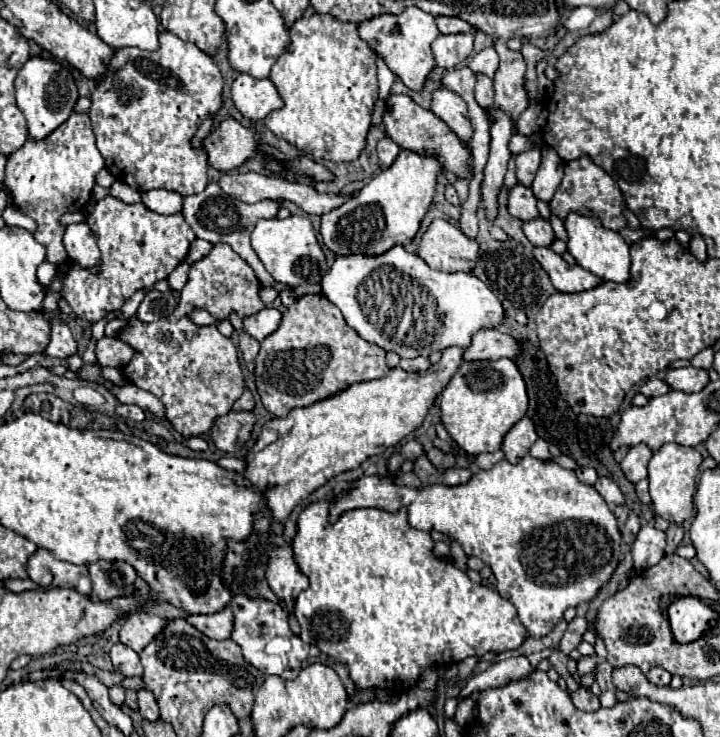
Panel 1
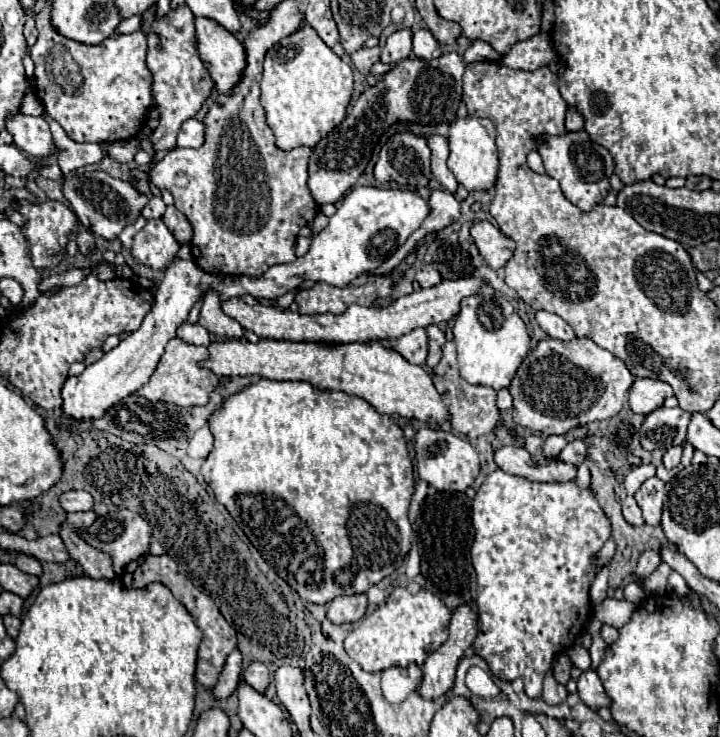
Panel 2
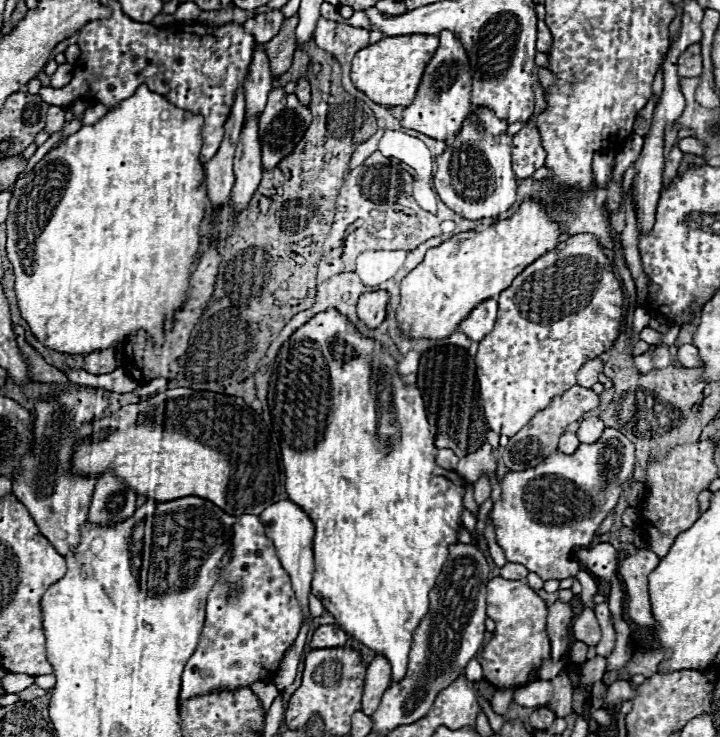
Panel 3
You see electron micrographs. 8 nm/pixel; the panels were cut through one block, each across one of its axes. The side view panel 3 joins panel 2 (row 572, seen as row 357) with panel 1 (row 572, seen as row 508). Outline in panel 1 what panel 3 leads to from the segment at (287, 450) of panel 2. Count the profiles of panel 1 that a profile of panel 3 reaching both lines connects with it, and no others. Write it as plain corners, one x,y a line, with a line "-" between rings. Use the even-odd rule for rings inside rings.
330,500
324,502
316,502
316,504
308,504
298,520
298,532
292,540
292,550
296,556
296,562
300,566
300,570
310,578
310,586
296,598
296,608
294,614
300,622
300,638
308,644
318,646
324,654
328,654
334,660
340,660
348,666
350,670
350,678
354,680
354,684
358,688
381,688
395,695
402,694
405,688
416,686
422,670
430,668
430,666
444,666
444,664
452,664
452,662
460,662
468,656
484,656
486,652
504,652
504,650
512,650
518,648
524,640
526,640
526,630
524,626
518,622
516,610
514,606
504,600
496,590
486,588
486,586
478,586
474,584
462,570
458,570
452,561
444,558
436,558
432,554
432,536
428,532
422,530
414,530
408,526
408,516
406,510
400,510
396,514
384,512
384,510
376,510
376,508
362,508
362,510
350,510
344,512
340,516
340,520
336,524
328,524
328,510
330,510

